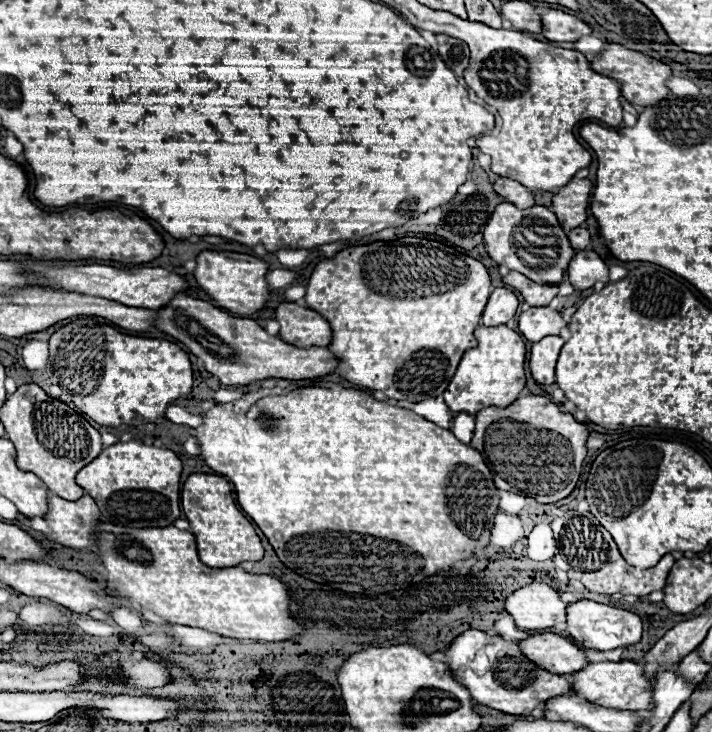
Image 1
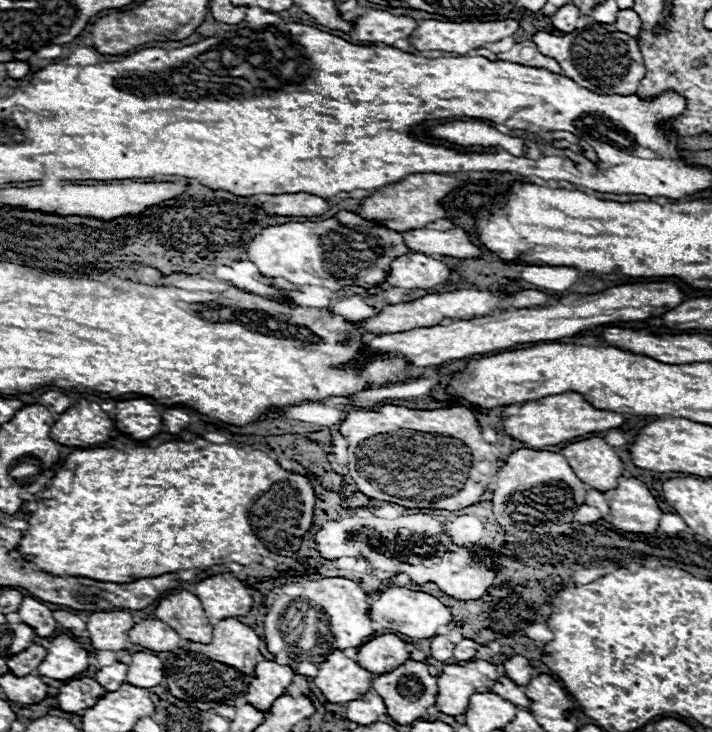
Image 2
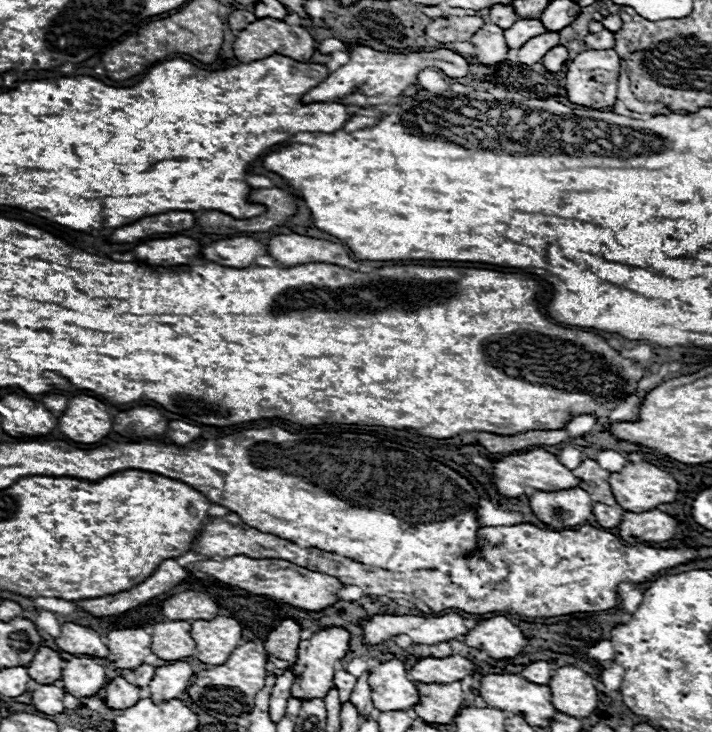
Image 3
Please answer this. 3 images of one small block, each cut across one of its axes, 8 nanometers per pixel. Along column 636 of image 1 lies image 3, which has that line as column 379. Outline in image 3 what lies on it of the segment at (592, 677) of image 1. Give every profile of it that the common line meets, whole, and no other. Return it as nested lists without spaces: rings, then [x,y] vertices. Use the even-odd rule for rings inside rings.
[[[400,660],[382,662],[370,674],[372,702],[380,712],[408,710],[418,704],[420,694],[414,682],[408,680],[406,668]]]

